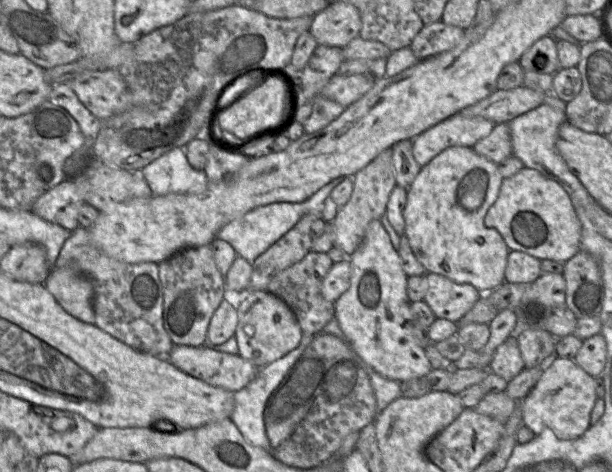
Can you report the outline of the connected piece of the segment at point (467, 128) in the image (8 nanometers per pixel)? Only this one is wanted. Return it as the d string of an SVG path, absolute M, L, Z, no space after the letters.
M457 113L415 137L412 140L413 157L423 167L448 147L473 148L494 127L495 124L485 118L466 118Z

